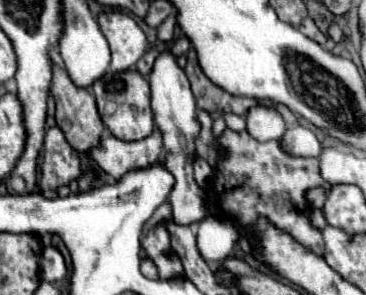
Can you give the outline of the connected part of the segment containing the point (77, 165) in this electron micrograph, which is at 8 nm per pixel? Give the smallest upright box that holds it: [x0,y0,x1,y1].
[41,127,81,199]

